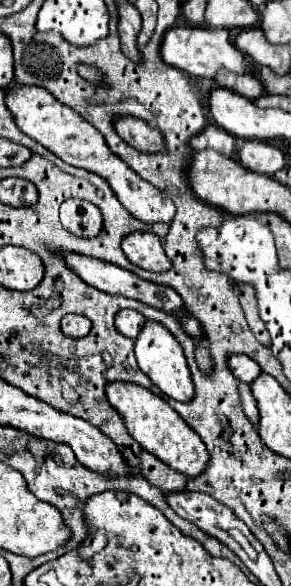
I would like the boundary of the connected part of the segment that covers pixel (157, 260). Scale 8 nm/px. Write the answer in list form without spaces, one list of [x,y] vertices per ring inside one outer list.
[[[131,232],[123,238],[121,248],[139,268],[151,272],[167,272],[171,268],[171,260],[165,256],[163,244],[153,232]]]

